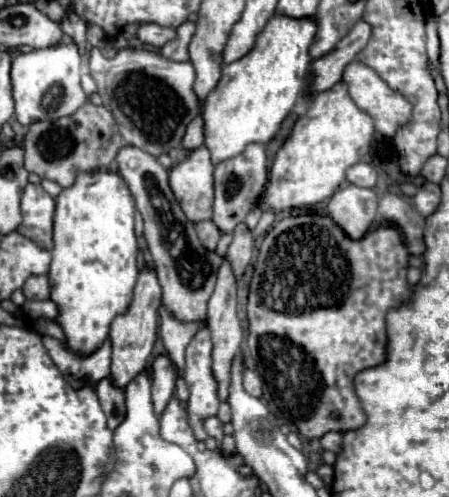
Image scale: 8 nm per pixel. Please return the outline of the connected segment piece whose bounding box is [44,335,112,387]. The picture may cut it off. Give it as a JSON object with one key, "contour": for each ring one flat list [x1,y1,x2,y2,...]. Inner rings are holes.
{"contour":[[44,335,44,345,48,347,56,367,64,371,64,375,68,375,68,381,76,383,76,387,80,387,80,383,96,385,100,379,104,379,104,375,110,375,110,353,112,353,110,339,106,339,88,357,72,353,64,343,48,335]]}

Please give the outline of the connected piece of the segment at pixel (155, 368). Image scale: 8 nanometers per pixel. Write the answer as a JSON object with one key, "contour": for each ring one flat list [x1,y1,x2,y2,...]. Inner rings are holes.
{"contour":[[156,357,150,373,152,373,152,405,154,405,154,413,160,417,174,395,176,373,168,357]]}

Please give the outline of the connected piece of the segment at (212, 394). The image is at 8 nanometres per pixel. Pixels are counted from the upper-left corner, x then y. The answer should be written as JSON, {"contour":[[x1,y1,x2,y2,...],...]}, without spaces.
{"contour":[[208,327,198,331,190,345,186,347,186,369,184,379,188,383,190,397,186,401,188,423,198,441,206,441,208,433,204,431,204,419,218,413,220,401,216,395,216,381,210,369,210,331]]}

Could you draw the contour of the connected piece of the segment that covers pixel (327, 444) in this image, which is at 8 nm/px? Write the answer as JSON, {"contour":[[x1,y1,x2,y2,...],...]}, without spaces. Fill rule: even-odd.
{"contour":[[330,431,330,433,326,433,322,439,320,439,320,443,322,443,322,447,326,449,326,451,332,451,332,453,340,453,342,451,342,433,336,433,336,431]]}

